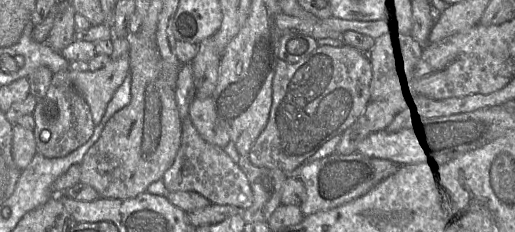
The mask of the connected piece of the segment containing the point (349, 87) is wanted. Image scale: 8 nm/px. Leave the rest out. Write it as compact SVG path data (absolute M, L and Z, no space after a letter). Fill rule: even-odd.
M343 45L341 47L318 47L314 49L307 57L295 64L288 64L281 60L276 62L275 73L272 81L272 105L270 109L268 122L253 143L248 152L249 160L256 166L264 166L267 168L277 168L286 174L290 174L297 167L303 164L306 159L312 156L324 143L336 135L341 135L349 126L351 126L357 118L363 113L365 107L370 100L370 82L372 77L371 64L365 54L357 49Z

